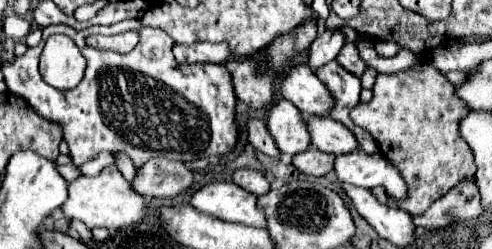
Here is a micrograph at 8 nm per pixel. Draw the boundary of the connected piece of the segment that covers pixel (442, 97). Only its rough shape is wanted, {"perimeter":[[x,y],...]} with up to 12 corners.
{"perimeter":[[424,62],[378,74],[352,120],[408,184],[420,216],[474,178],[470,108]]}

